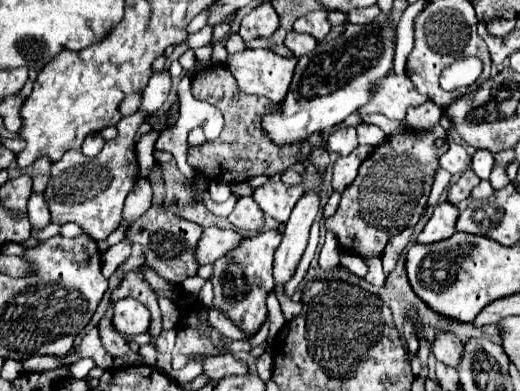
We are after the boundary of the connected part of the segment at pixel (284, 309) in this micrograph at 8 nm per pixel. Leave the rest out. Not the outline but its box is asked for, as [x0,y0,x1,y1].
[275,284,301,320]

